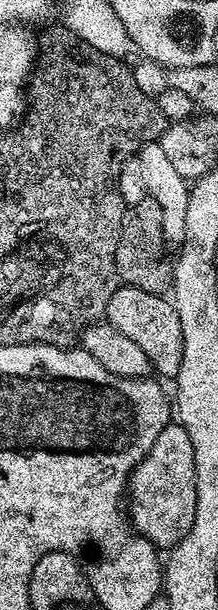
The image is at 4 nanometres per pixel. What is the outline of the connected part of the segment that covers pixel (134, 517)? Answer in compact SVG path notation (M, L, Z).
M169 424L158 432L158 440L154 440L154 448L150 448L147 456L132 470L128 478L126 491L126 514L132 524L132 529L146 540L153 542L157 548L177 546L190 532L194 524L196 511L196 469L194 468L194 444L190 444L190 436L186 428L179 424Z

